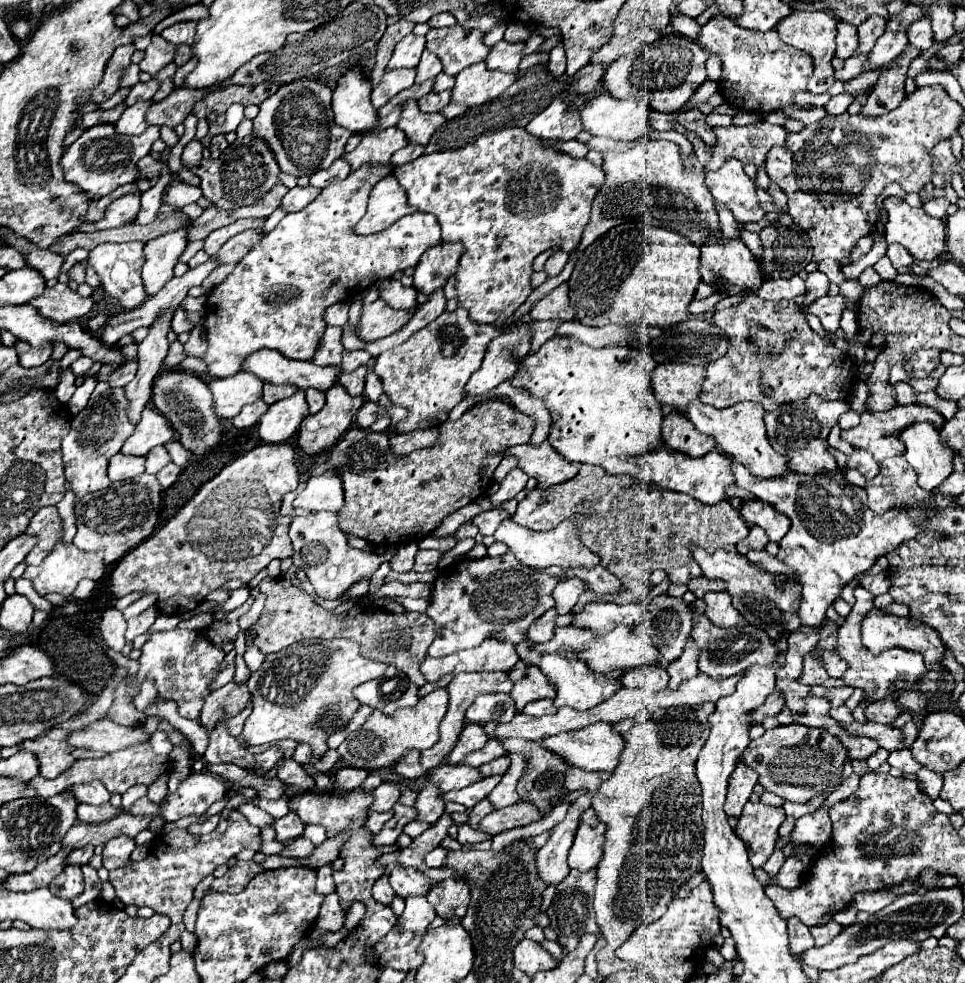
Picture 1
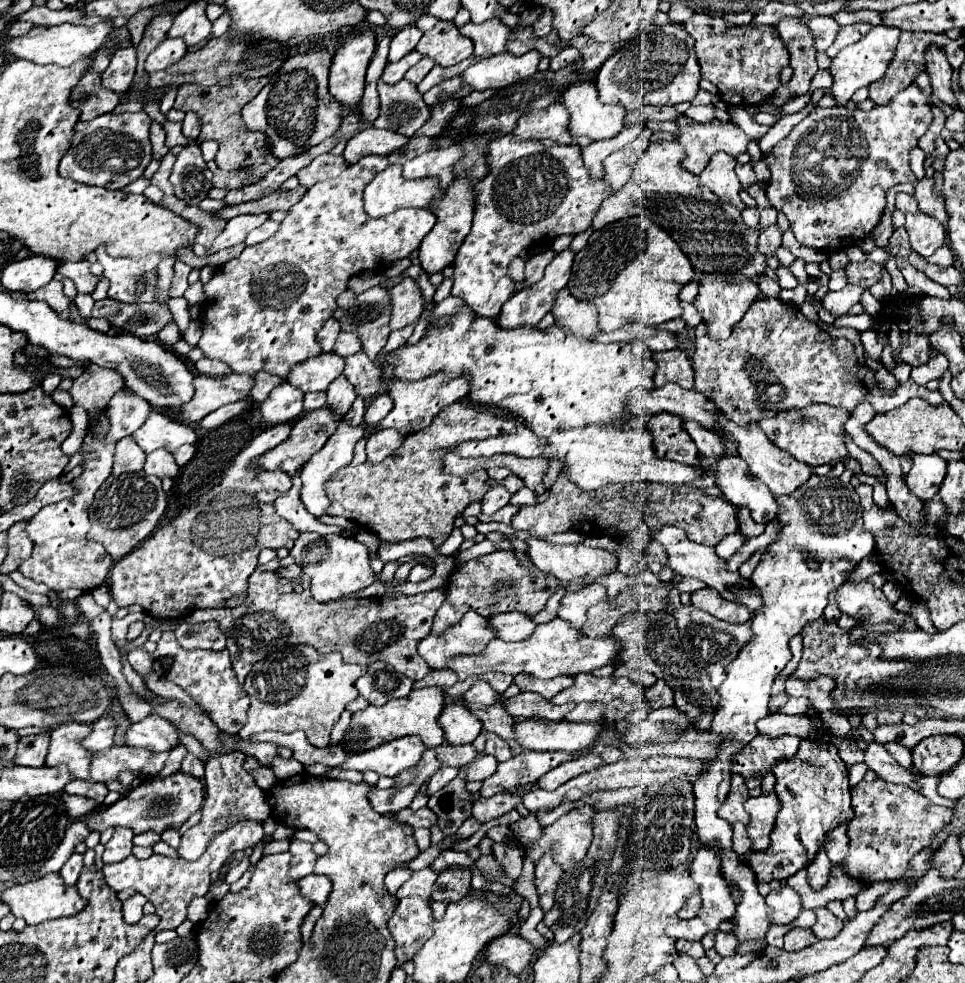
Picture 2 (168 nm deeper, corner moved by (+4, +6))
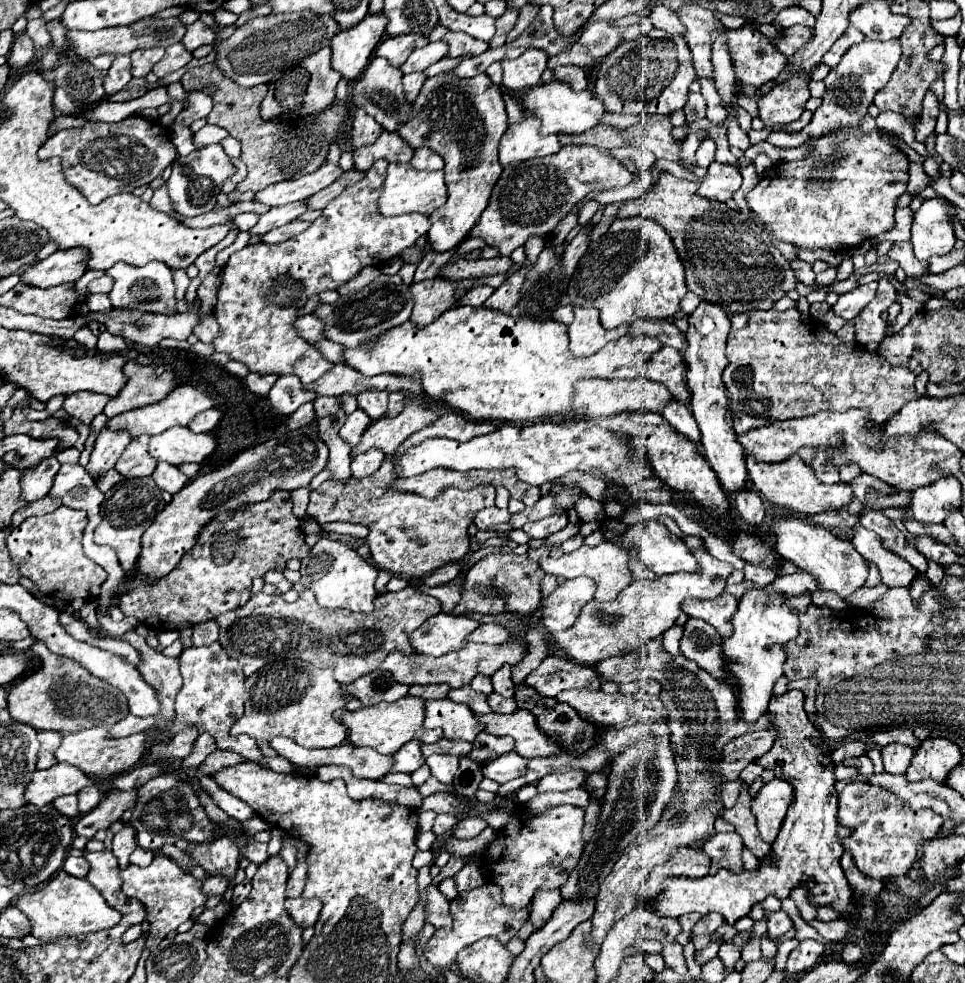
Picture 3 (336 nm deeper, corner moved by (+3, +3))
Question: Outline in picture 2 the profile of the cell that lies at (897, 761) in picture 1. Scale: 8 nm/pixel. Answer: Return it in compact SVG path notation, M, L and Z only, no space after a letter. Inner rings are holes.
M890 742L890 744L886 744L884 748L890 752L890 756L892 756L900 766L904 766L904 768L910 768L910 766L912 766L910 750L904 748L902 744L894 744L894 742Z

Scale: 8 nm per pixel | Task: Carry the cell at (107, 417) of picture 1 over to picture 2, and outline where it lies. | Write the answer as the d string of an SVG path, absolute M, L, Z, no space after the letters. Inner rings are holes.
M100 414L98 424L88 428L88 434L86 434L84 444L82 444L84 472L74 480L76 486L78 486L78 494L74 498L62 500L58 504L44 506L26 524L26 532L28 532L28 538L32 540L32 544L34 544L34 550L32 550L32 556L28 560L24 560L18 570L26 578L42 582L48 588L52 588L54 592L60 592L60 590L66 590L66 588L78 588L78 590L84 590L84 592L94 590L106 580L110 568L114 566L114 560L108 556L108 552L102 548L102 544L86 540L86 532L90 530L88 508L94 500L96 490L110 476L110 470L112 470L114 444L106 446L102 442L106 432L108 432L108 420L106 420L104 414ZM88 448L94 448L98 458L90 458Z

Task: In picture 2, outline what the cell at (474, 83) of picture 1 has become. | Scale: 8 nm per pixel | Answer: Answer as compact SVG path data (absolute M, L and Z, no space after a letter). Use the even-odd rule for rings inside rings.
M530 50L524 56L512 56L504 52L466 68L462 78L464 84L470 84L474 90L506 88L526 76L532 76L538 70L540 58L540 52L536 50Z

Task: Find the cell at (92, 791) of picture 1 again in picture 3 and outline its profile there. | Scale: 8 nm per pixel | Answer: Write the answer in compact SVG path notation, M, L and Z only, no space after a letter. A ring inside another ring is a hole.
M97 785L83 787L83 789L77 793L77 797L79 797L79 811L81 811L81 813L89 813L89 811L95 809L95 807L99 805L99 801L103 799L103 795L101 795L101 791L99 791Z

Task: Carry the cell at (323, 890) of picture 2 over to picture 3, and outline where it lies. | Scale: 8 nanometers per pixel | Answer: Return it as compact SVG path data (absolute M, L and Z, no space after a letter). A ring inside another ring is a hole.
M299 895L299 897L289 897L287 903L285 903L289 915L291 915L299 925L303 925L303 927L313 925L313 923L317 921L317 915L319 915L319 911L321 911L321 905L323 905L323 903L321 903L317 897L307 899L307 897L301 897L301 895Z

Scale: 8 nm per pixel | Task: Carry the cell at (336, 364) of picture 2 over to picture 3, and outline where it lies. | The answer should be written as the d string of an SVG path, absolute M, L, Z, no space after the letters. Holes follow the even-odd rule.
M339 363L331 371L327 371L323 377L319 377L315 383L303 385L307 391L315 391L317 395L341 395L343 391L357 395L359 391L365 389L385 389L385 391L409 391L413 395L423 395L419 387L419 379L399 379L397 375L375 375L375 377L365 377L357 369Z

